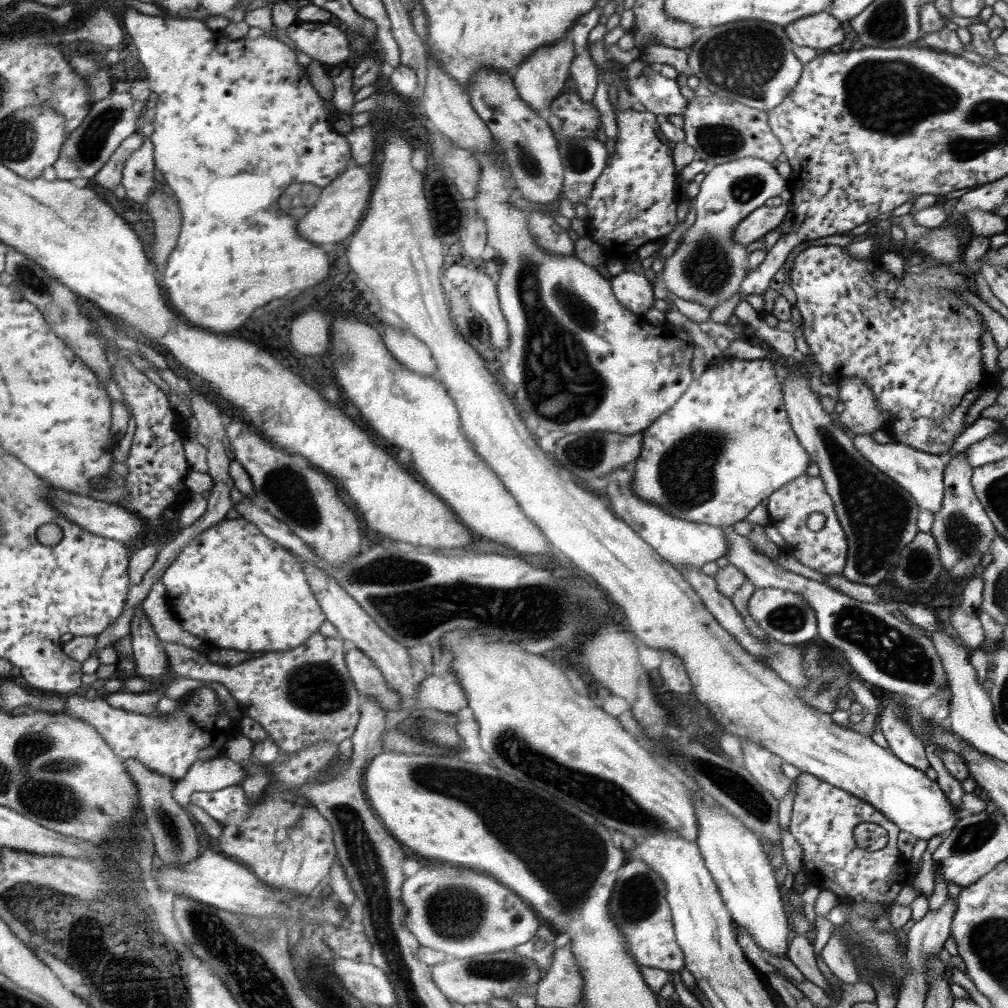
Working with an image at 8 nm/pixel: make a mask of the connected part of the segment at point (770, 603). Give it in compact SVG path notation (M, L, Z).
M756 588L748 601L750 617L774 640L785 645L797 645L812 640L817 634L816 612L797 592L779 588Z

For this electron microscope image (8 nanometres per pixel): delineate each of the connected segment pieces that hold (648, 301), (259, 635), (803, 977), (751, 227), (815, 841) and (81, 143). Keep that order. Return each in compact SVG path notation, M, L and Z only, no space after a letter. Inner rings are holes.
M622 271L610 280L614 296L618 302L636 313L645 315L652 308L654 287L646 275L634 271Z
M242 517L238 519L224 518L214 524L214 526L203 530L193 541L189 542L188 546L181 550L174 562L164 571L161 581L166 585L168 607L173 612L177 622L182 625L184 631L188 631L194 637L201 638L207 644L211 644L212 649L230 648L249 653L292 650L306 642L306 639L310 638L314 633L318 633L320 626L325 621L325 614L322 612L310 583L304 574L301 560L292 555L280 543L270 540L270 538L258 530L257 526L254 526L250 521Z
M796 935L790 940L788 962L792 962L802 983L813 982L828 994L836 993L836 995L839 995L839 992L832 990L830 984L818 969L813 944L809 942L807 937Z
M783 203L771 207L759 206L736 226L734 240L741 245L747 246L751 242L763 238L767 232L780 226L788 212L788 205Z
M801 772L794 781L797 789L789 830L804 851L802 871L811 885L820 890L832 890L838 900L846 904L870 904L886 912L890 910L900 889L910 882L911 865L897 848L901 832L898 826L868 802L813 774ZM861 823L875 823L885 829L888 838L886 847L869 852L858 846L853 831Z
M130 92L111 93L100 102L95 102L86 118L68 137L65 137L55 168L58 180L88 183L104 166L105 162L120 148L124 140L136 133L138 114L134 110L134 100Z

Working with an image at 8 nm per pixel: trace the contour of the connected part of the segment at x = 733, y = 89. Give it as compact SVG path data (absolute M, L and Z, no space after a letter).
M760 20L732 22L726 26L716 26L706 34L699 31L695 43L688 50L688 64L691 74L699 78L699 84L711 90L713 94L768 112L776 108L800 80L803 64L795 57L793 46L783 26Z

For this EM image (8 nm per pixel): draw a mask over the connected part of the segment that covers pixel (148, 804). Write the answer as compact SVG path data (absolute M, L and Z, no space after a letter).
M135 758L125 760L125 769L135 782L140 811L146 819L147 834L154 839L158 861L166 863L166 866L184 866L184 863L194 860L200 854L198 831L192 824L191 816L173 799L172 789L176 781L148 768Z

